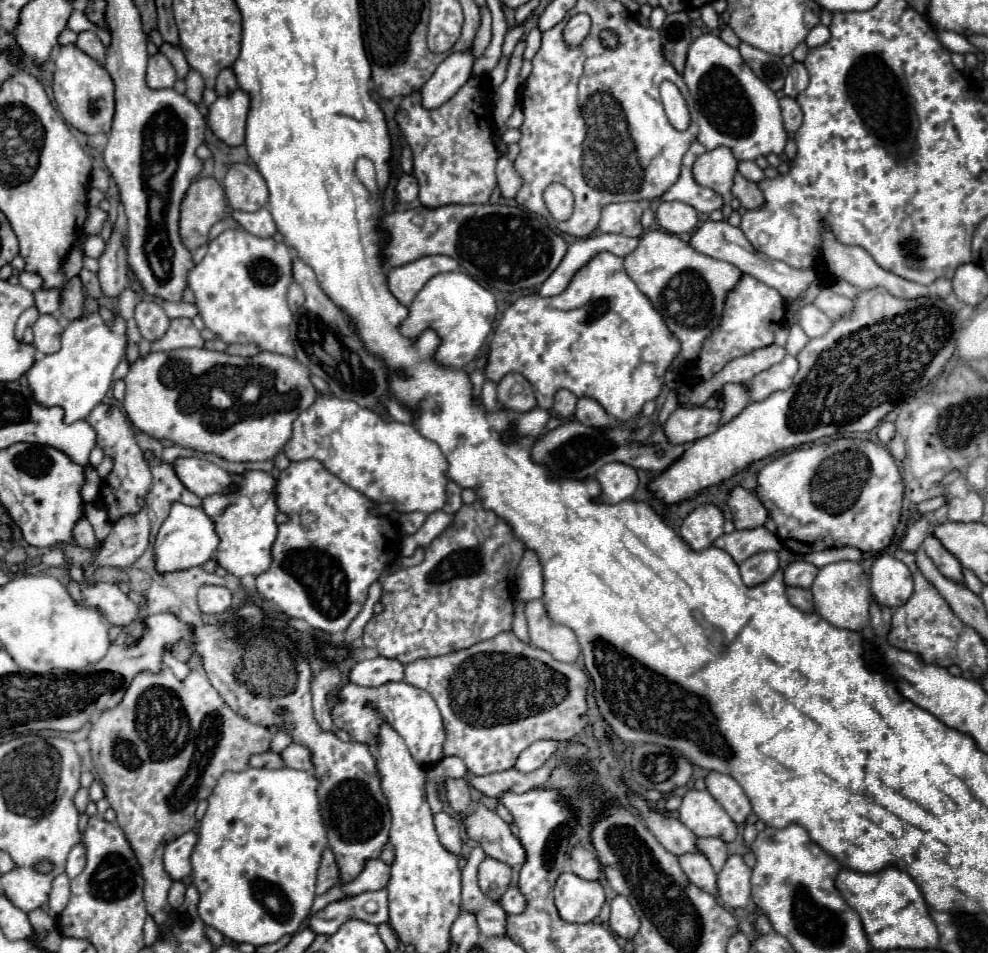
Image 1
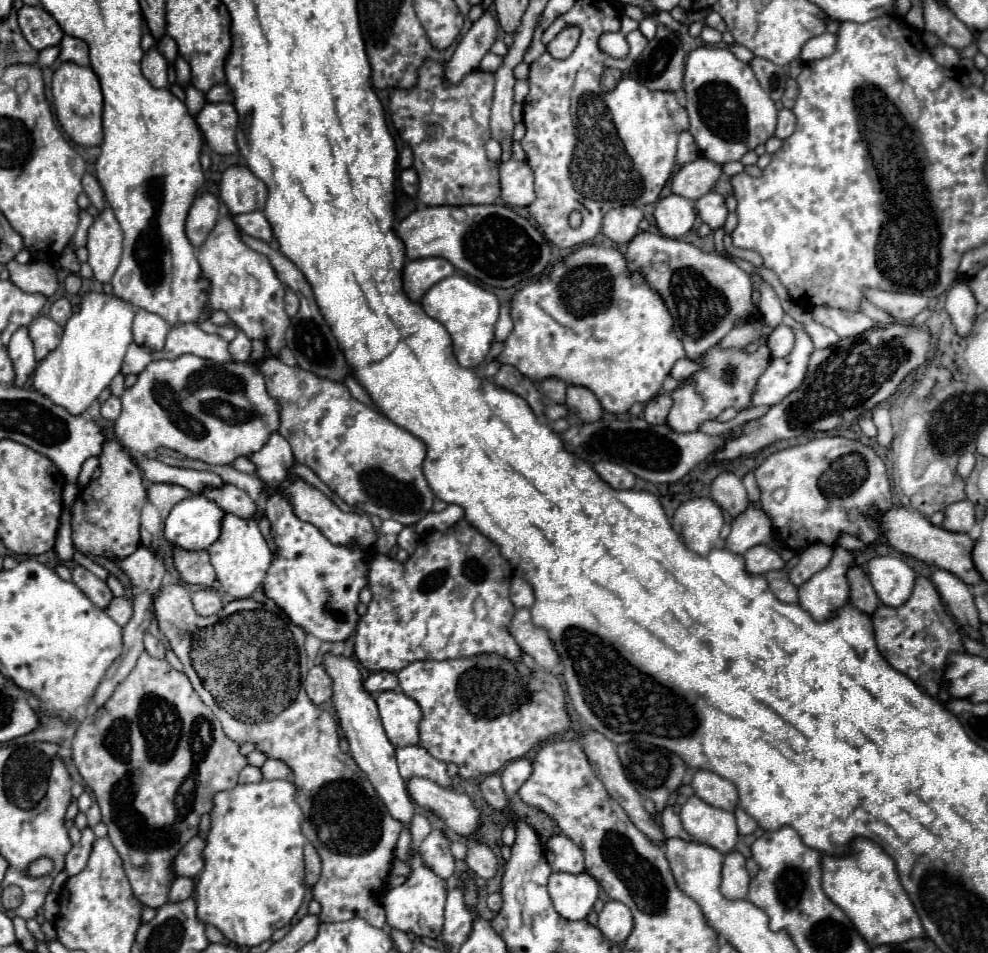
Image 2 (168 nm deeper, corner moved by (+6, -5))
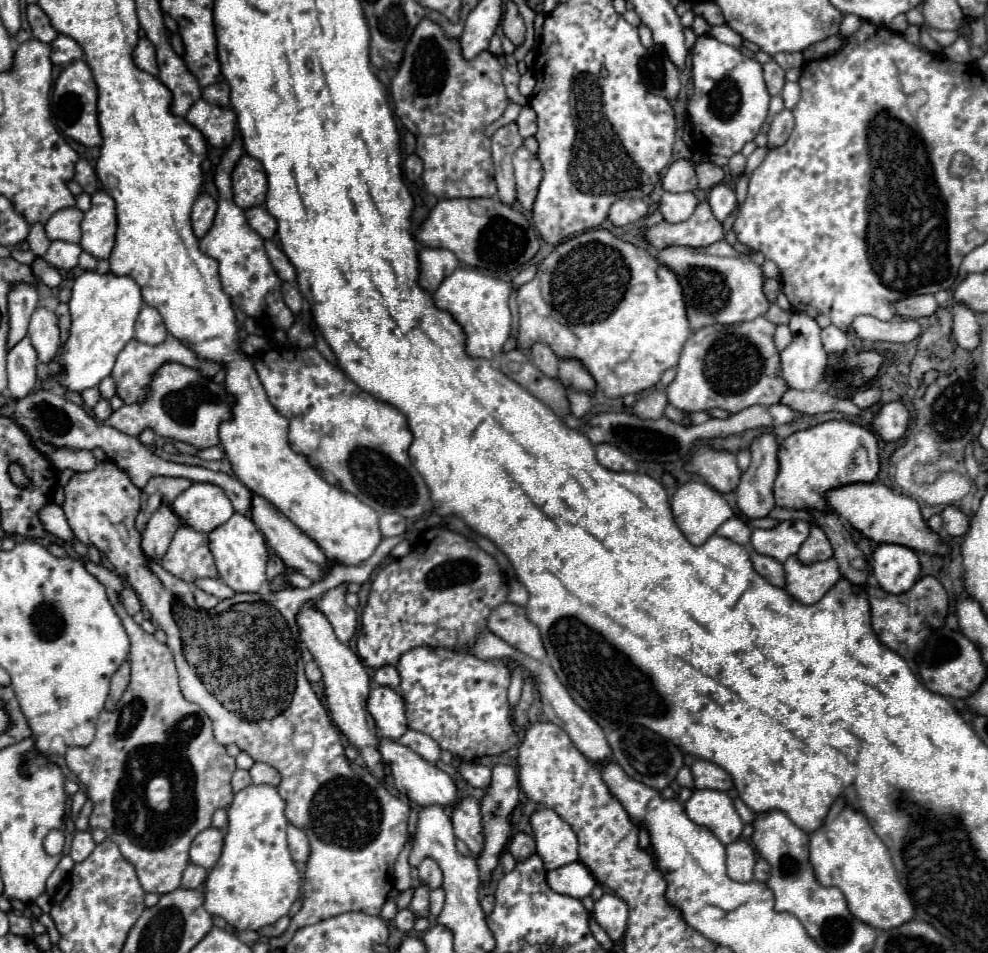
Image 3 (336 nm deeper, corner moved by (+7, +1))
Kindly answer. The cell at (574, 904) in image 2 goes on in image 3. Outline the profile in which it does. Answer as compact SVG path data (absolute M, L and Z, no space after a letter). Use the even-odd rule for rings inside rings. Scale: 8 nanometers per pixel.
M573 862L573 864L561 866L557 870L549 870L547 872L547 884L557 894L581 900L581 898L591 894L591 890L595 888L597 882L595 882L593 874L585 868L585 864Z

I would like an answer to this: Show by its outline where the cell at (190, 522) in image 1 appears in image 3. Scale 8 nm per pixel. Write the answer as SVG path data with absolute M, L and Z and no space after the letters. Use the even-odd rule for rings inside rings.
M191 484L171 508L181 524L205 534L225 524L235 512L225 492L213 484Z

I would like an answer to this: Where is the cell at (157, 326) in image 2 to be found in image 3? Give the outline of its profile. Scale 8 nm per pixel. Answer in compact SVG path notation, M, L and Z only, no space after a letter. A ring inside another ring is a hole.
M143 306L135 322L135 338L145 344L161 344L165 336L167 336L167 328L157 308Z

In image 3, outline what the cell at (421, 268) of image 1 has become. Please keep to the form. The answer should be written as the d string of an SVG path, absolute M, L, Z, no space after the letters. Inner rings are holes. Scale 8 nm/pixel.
M423 248L419 252L419 286L427 292L435 292L445 276L459 266L457 256L443 248Z

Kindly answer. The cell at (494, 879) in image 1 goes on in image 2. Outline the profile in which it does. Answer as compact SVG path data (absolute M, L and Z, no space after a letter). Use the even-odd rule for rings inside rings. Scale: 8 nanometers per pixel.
M468 838L466 840L466 848L468 848L468 854L466 854L466 864L468 868L478 876L478 878L492 878L496 874L496 856L492 854L492 850L478 842L476 838Z

